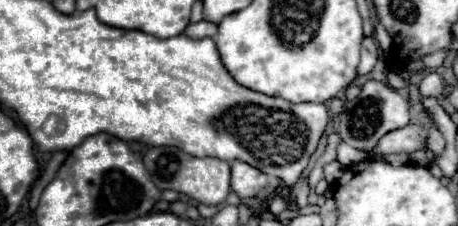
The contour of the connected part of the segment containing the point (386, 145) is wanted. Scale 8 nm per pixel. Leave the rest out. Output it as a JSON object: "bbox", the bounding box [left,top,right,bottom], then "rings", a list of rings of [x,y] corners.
{"bbox":[377,86,427,154],"rings":[[[411,86],[411,122],[409,126],[403,126],[399,130],[387,132],[379,142],[377,150],[381,154],[401,154],[401,152],[415,152],[425,146],[425,134],[427,134],[427,116],[421,112],[421,94],[417,86]]]}

